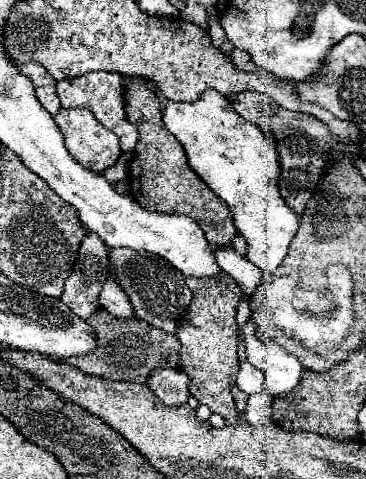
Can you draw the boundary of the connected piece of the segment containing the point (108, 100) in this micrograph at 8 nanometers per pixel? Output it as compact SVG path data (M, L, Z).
M90 71L82 77L58 81L56 93L58 93L62 107L86 107L86 109L90 109L94 113L94 117L104 127L108 127L110 131L114 131L118 135L122 153L130 153L136 145L136 127L132 123L128 123L128 119L124 115L124 83L126 83L126 77L122 77L118 73Z

